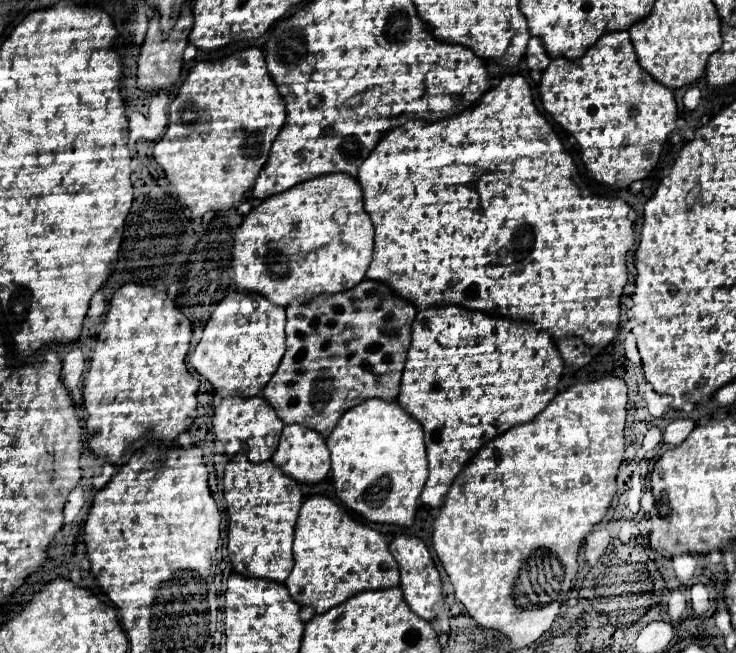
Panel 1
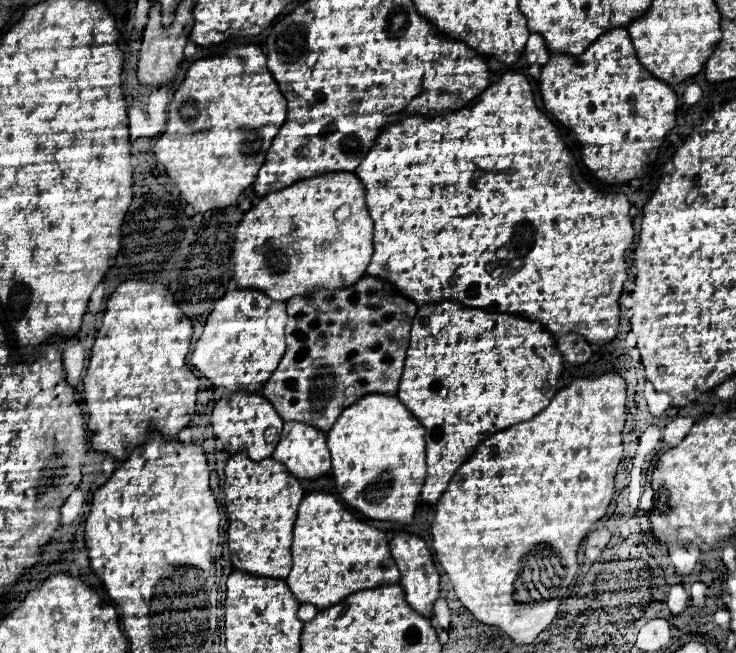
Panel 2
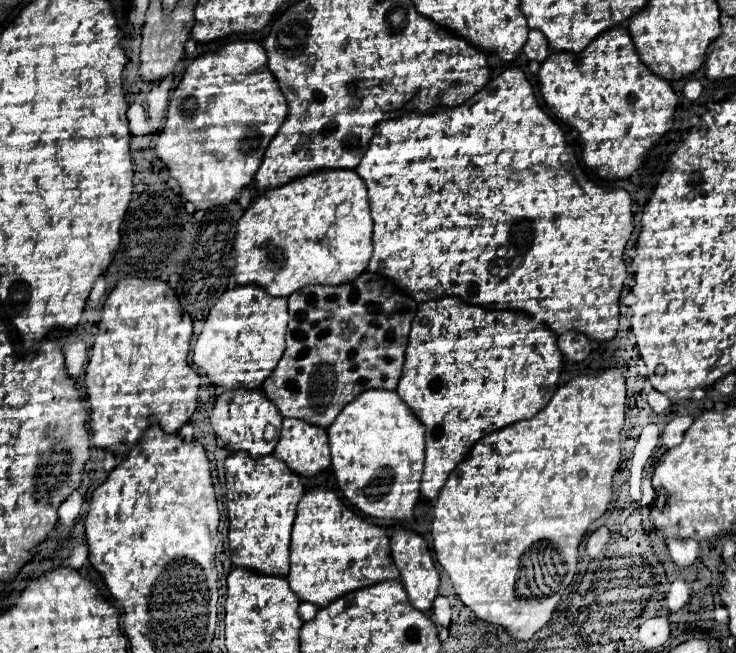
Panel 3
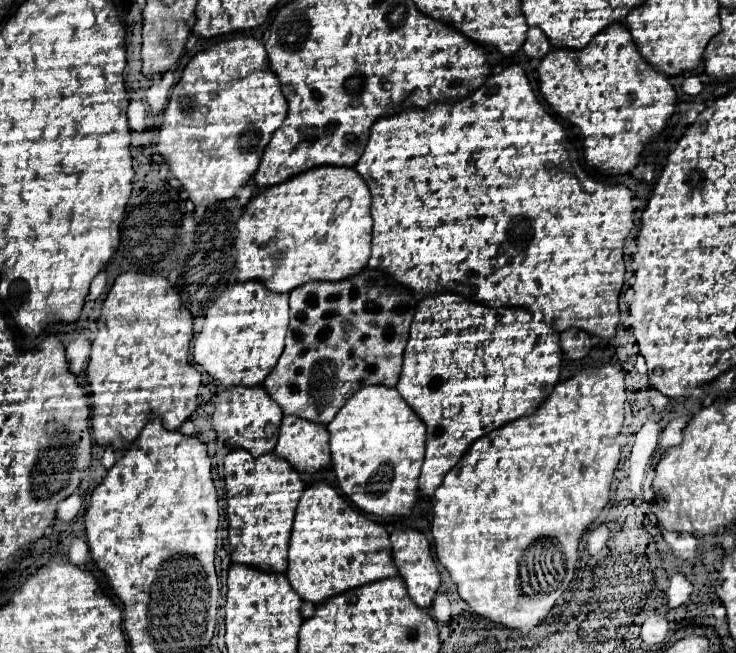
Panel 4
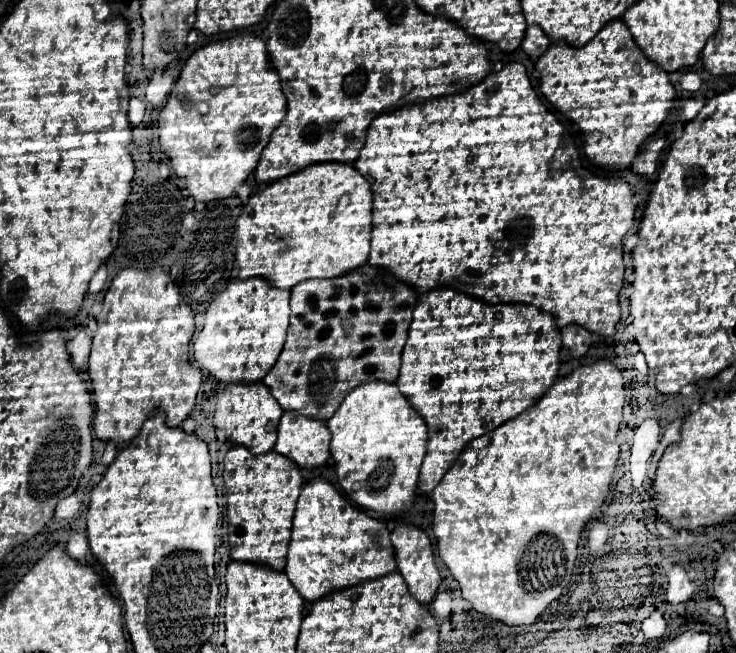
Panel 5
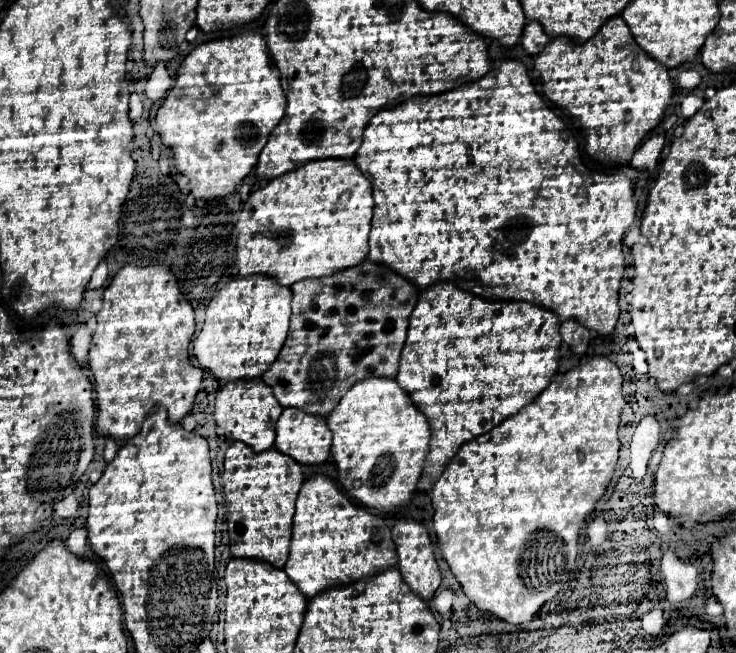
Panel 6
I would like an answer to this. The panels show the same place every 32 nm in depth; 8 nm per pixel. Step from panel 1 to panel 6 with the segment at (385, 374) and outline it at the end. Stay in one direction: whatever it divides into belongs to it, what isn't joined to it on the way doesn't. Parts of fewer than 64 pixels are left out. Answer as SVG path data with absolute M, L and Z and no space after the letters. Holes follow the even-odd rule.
M362 260L358 266L344 268L336 274L312 280L298 280L290 286L294 298L288 338L278 358L262 376L262 380L272 388L276 400L284 408L294 406L304 408L304 412L328 416L336 400L340 400L340 396L344 396L344 392L348 392L348 388L352 388L356 380L364 380L368 376L396 376L400 350L404 346L408 330L408 316L412 314L412 308L418 300L418 288L396 272L380 270L388 268L372 260Z

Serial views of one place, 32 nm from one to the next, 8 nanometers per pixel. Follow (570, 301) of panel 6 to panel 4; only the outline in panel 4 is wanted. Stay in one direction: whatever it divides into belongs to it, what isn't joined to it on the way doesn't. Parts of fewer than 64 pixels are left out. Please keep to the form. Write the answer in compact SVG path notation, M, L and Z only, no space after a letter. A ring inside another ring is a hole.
M510 64L500 74L488 76L488 80L480 88L476 88L474 92L470 92L470 96L462 100L434 102L424 110L416 108L376 120L370 130L370 138L362 152L362 158L356 162L354 168L368 182L372 194L374 230L372 256L368 266L384 270L396 280L400 280L400 284L406 284L406 288L412 288L418 300L428 294L450 290L466 296L472 302L482 302L488 306L500 302L498 306L524 306L536 310L548 320L552 320L558 332L574 326L600 338L612 338L616 334L616 326L620 320L618 294L624 284L622 248L625 254L634 255L637 246L636 240L626 239L634 228L632 192L616 180L596 180L580 166L578 152L568 140L564 126L554 116L550 116L550 112L540 104L520 64Z

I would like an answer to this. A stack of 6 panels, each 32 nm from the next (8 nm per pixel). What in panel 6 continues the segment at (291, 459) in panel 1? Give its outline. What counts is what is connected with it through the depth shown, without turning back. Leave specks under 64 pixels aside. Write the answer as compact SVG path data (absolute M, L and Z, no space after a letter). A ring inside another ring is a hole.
M284 408L284 412L276 422L276 442L274 442L276 450L292 456L300 464L320 464L328 458L330 444L332 444L332 432L322 416L308 414L300 408Z

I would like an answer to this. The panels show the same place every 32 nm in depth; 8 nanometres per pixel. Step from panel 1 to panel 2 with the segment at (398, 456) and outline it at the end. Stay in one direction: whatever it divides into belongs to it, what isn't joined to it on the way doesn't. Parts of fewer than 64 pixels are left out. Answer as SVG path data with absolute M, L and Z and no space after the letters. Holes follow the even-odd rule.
M366 394L344 408L328 432L332 474L344 502L372 520L410 524L424 484L424 426L396 394Z

